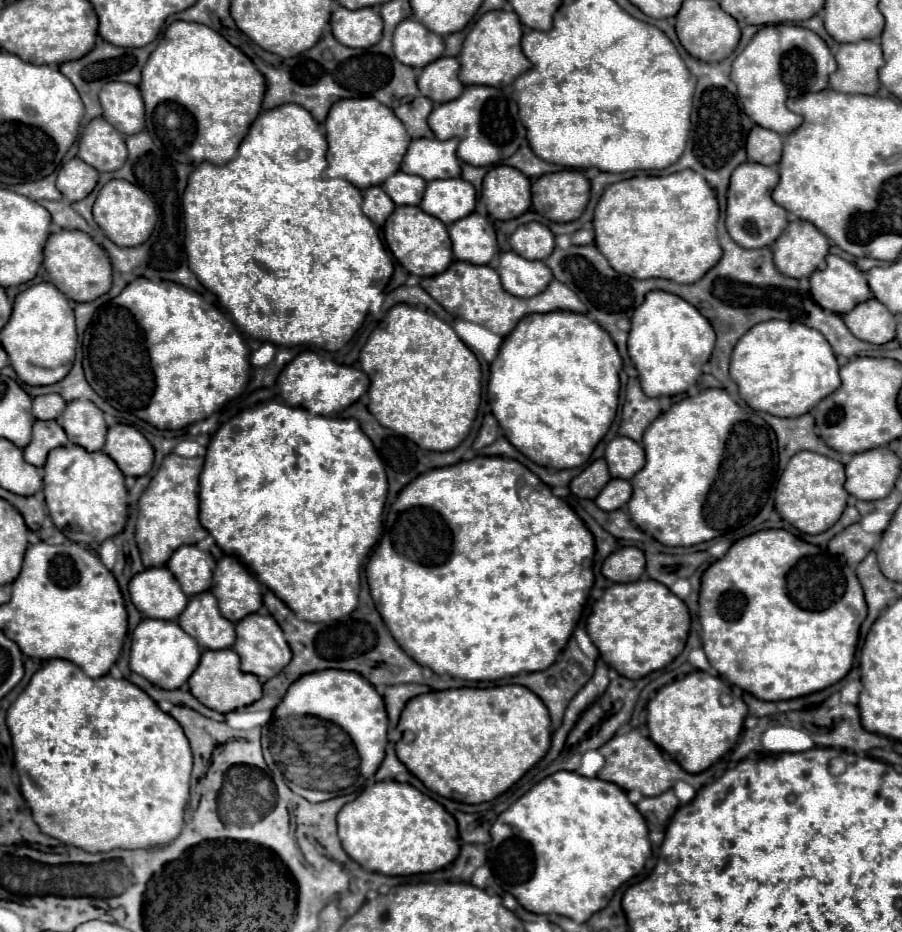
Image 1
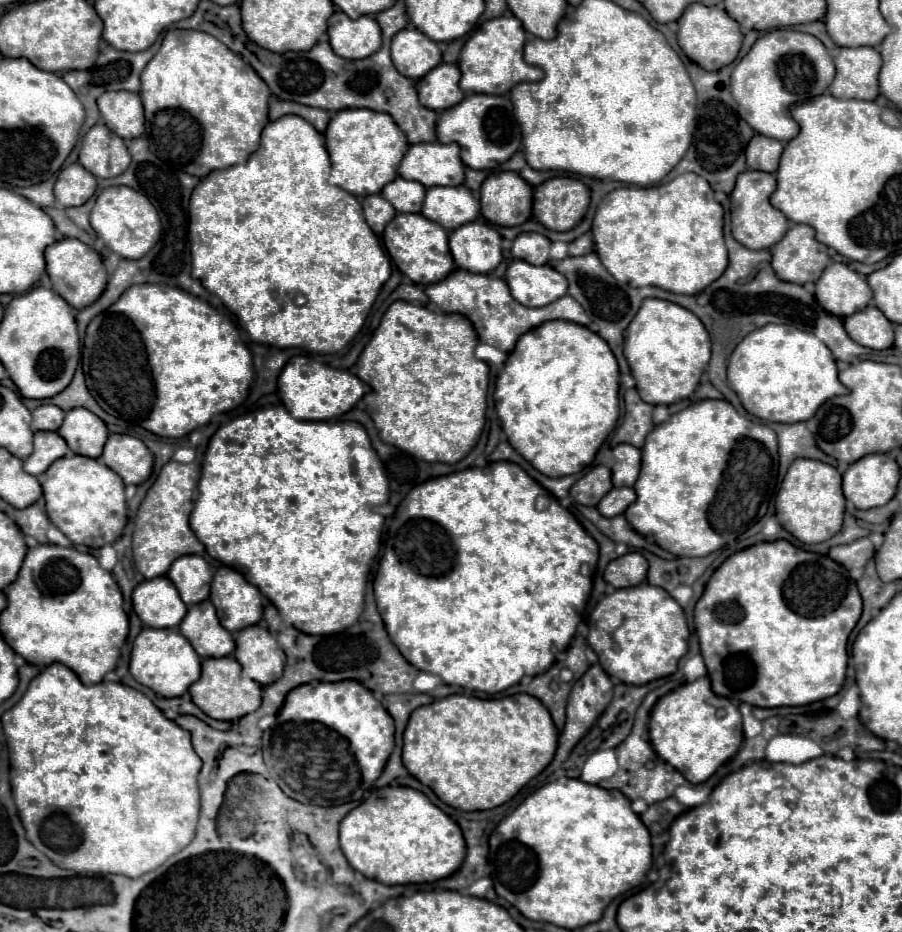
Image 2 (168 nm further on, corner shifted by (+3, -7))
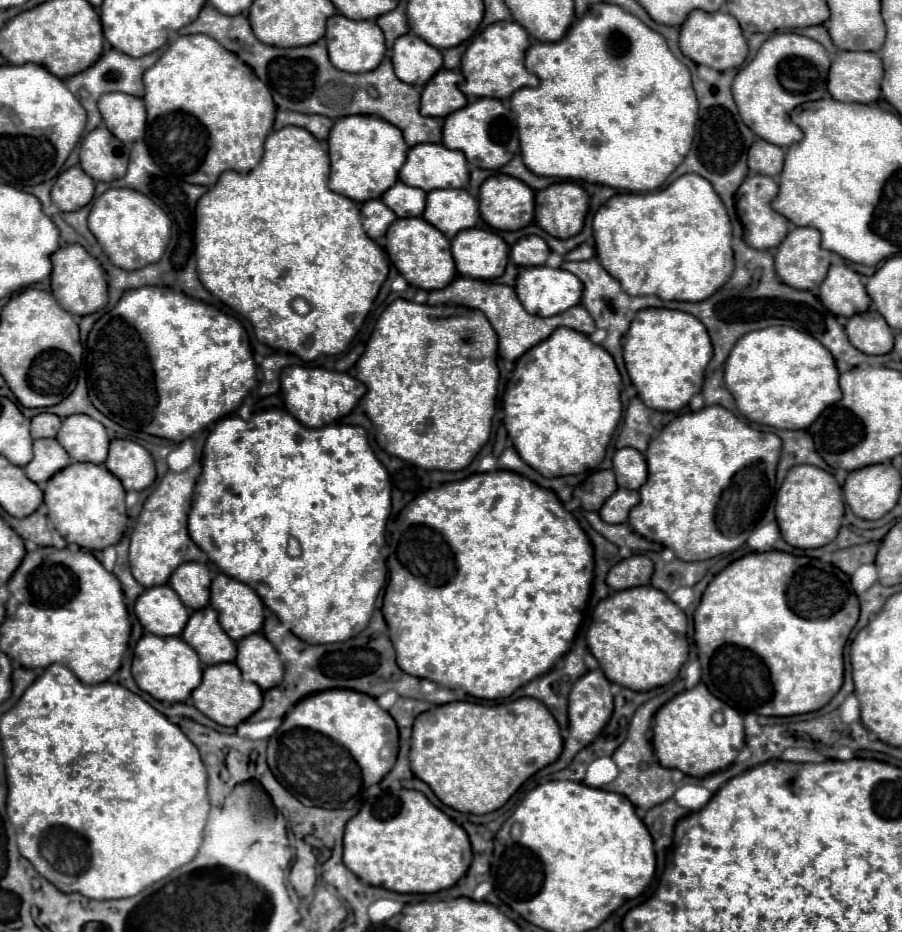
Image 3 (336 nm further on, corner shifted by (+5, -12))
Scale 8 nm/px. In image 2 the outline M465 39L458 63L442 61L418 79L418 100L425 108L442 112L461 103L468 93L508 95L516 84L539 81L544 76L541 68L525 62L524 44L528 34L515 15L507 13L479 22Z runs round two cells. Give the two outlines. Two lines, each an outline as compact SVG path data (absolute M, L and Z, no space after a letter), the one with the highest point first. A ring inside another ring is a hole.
M507 13L479 22L465 39L458 61L462 75L459 85L464 94L508 95L516 84L539 81L544 76L541 68L525 62L524 44L528 34L515 15Z
M442 61L442 64L418 79L418 100L425 108L438 112L461 103L465 97L459 85L461 76L458 63Z

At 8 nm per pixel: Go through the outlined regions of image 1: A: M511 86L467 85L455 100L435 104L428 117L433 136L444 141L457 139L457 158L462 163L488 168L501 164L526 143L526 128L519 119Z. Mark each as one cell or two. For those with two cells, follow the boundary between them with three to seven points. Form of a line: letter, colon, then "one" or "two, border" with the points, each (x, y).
A: one

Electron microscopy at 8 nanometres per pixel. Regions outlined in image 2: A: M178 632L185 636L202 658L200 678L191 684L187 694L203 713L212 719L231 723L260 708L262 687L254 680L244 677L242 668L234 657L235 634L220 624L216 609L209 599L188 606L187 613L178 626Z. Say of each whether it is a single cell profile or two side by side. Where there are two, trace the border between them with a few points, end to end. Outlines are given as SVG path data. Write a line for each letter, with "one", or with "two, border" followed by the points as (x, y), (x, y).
A: two, border (233, 655), (204, 657), (202, 659)

